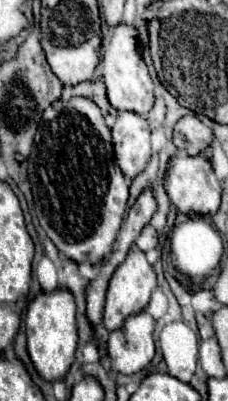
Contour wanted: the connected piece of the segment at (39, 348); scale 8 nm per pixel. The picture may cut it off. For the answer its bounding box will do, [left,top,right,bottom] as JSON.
[25,288,77,380]

